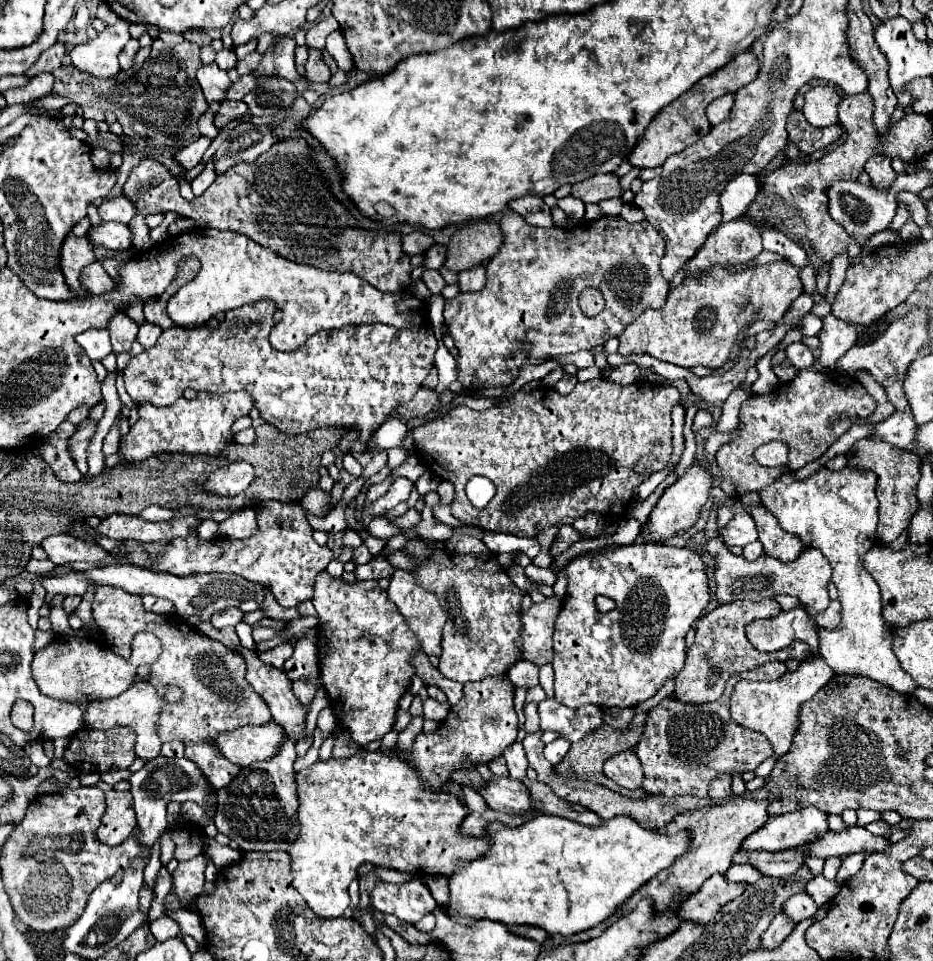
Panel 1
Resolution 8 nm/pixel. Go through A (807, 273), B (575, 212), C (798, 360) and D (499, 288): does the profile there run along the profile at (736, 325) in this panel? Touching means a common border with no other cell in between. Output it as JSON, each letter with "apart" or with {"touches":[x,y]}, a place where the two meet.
{"A":{"touches":[801,281]},"B":"apart","C":"apart","D":{"touches":[643,312]}}

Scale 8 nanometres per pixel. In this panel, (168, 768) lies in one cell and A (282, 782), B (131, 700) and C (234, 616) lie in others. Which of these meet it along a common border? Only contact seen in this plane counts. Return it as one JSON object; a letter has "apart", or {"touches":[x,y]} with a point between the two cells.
{"A":{"touches":[214,812]},"B":{"touches":[152,759]},"C":"apart"}

